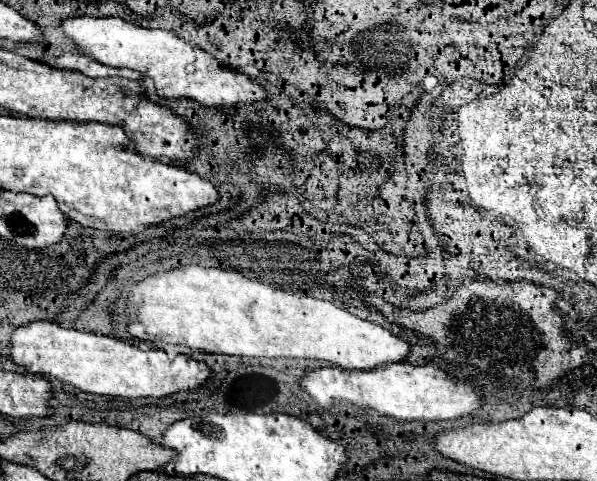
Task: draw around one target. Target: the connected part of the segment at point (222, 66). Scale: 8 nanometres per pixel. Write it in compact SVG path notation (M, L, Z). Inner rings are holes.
M76 17L64 19L64 33L84 51L88 57L96 59L108 67L126 67L140 71L142 75L154 79L158 95L166 99L188 97L208 107L236 107L252 105L266 101L266 89L244 73L234 71L224 61L202 51L194 43L184 41L182 37L162 31L162 29L144 29L136 23L124 21L120 17Z

